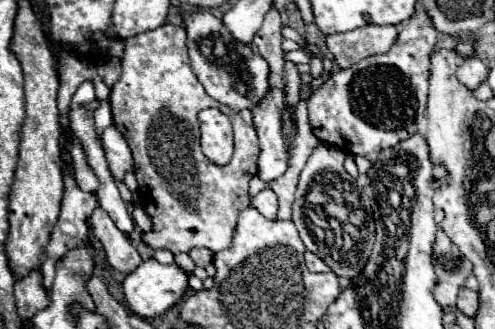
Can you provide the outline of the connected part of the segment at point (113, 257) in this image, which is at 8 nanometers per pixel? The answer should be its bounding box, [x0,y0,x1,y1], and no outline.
[87,207,141,275]

